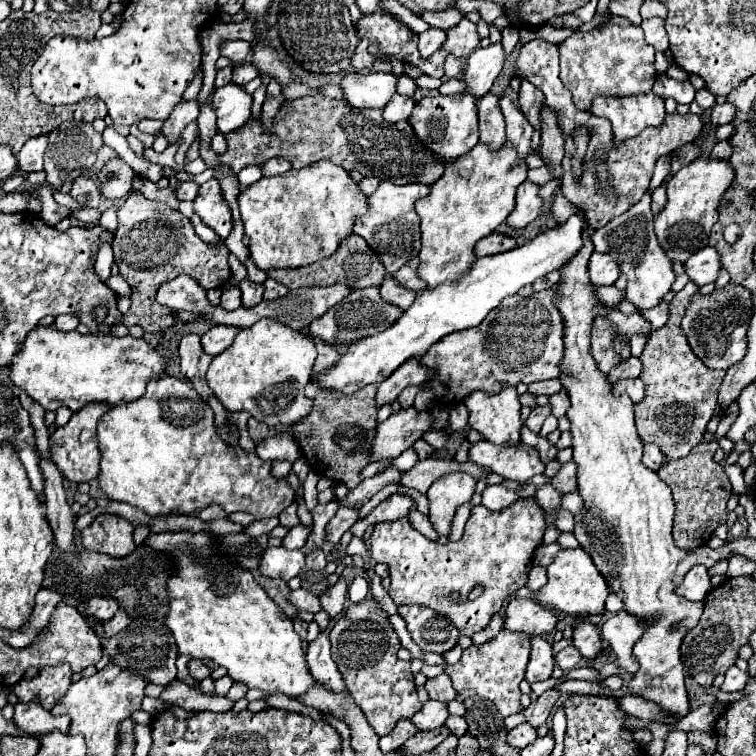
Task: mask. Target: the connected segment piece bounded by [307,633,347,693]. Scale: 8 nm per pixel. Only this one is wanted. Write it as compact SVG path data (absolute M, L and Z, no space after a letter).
M321 633L313 643L309 643L307 649L307 661L309 661L309 669L311 675L317 683L321 683L327 691L333 693L343 693L347 691L345 681L341 677L341 673L337 671L337 665L331 659L331 643L327 633Z

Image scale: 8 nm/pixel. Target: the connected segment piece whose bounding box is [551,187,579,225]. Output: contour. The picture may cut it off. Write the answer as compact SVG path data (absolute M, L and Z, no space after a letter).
M559 187L557 193L555 193L555 197L553 197L553 205L551 205L551 215L553 215L555 223L557 223L557 225L563 225L563 223L567 221L567 217L571 217L571 215L575 215L575 213L579 213L579 207L575 209L575 205L571 205L571 201L567 201L567 199L563 197L561 187Z

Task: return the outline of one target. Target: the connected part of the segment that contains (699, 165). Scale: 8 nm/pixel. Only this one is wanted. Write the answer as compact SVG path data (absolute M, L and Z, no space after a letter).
M701 155L691 161L691 165L677 171L675 177L667 183L667 205L655 217L655 233L671 261L683 263L687 261L687 257L707 245L711 225L715 223L715 209L719 207L719 199L731 185L733 177L735 171L729 161L715 159L711 155Z

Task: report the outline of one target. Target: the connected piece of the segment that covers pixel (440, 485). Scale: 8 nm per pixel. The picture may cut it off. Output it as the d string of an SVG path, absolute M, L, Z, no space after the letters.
M447 473L439 477L427 491L429 497L429 515L435 531L439 535L449 533L451 517L455 509L467 501L471 501L475 493L475 479L469 473Z

